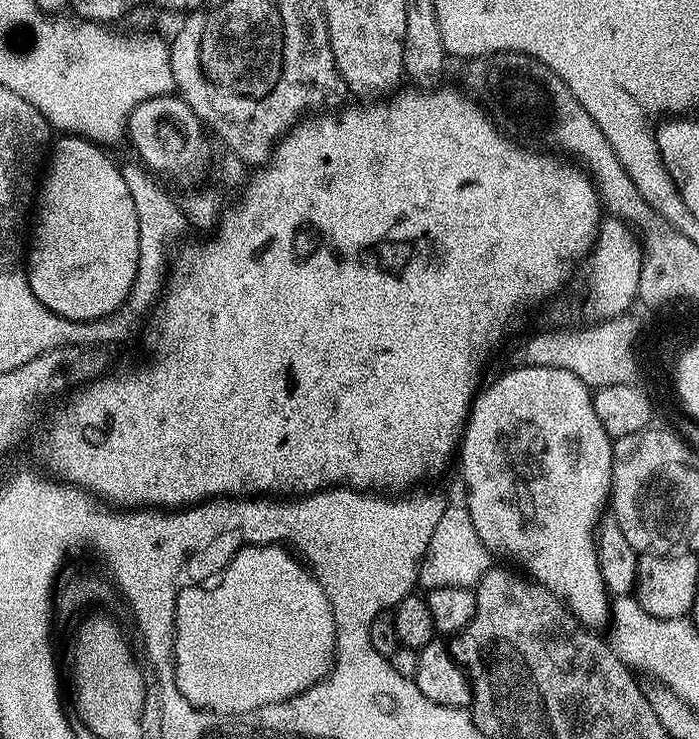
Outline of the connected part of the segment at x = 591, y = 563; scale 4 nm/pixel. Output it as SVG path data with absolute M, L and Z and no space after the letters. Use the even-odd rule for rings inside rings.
M515 366L509 372L504 372L488 389L485 387L477 393L468 411L468 423L464 426L462 439L458 445L458 460L464 471L464 484L468 487L466 507L470 518L474 518L474 530L478 530L478 538L482 538L482 546L486 546L493 557L505 556L513 565L519 566L531 579L537 580L546 590L550 590L568 608L568 611L584 625L585 628L600 630L610 620L610 593L602 580L602 570L598 570L598 550L596 549L596 530L600 527L605 515L606 505L612 494L612 446L613 437L598 422L598 414L594 414L594 392L570 370L554 370L553 368L526 368Z

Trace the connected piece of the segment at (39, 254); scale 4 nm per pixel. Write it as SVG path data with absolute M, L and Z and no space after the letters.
M71 134L61 135L59 139L60 141L57 144L55 141L51 145L50 155L47 157L46 167L43 169L42 179L39 181L38 191L34 197L34 223L30 228L30 247L26 252L26 260L28 256L28 268L26 267L28 285L30 290L34 290L34 298L38 298L38 302L42 302L42 306L46 306L46 310L50 310L66 320L103 320L111 312L117 312L119 308L127 305L128 296L136 281L136 271L138 270L138 213L134 210L134 202L130 198L130 189L126 186L126 178L122 178L120 173L120 164L117 161L112 161L104 153L107 151L101 145L86 140L83 136Z

